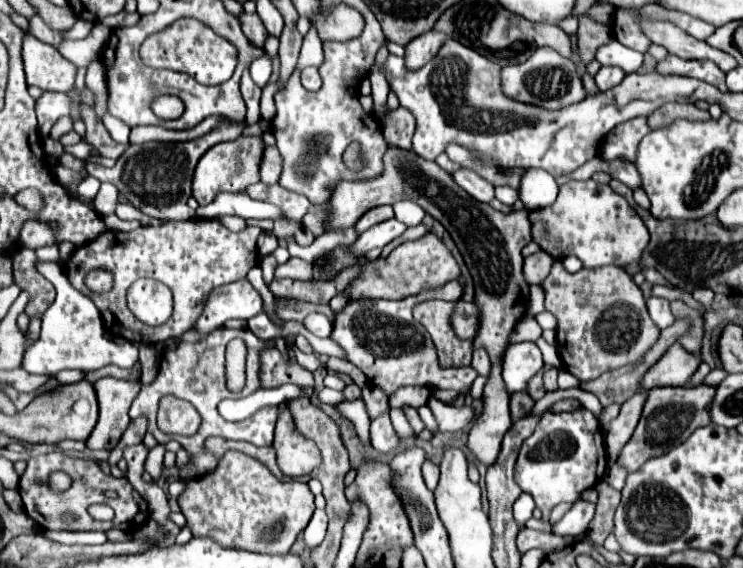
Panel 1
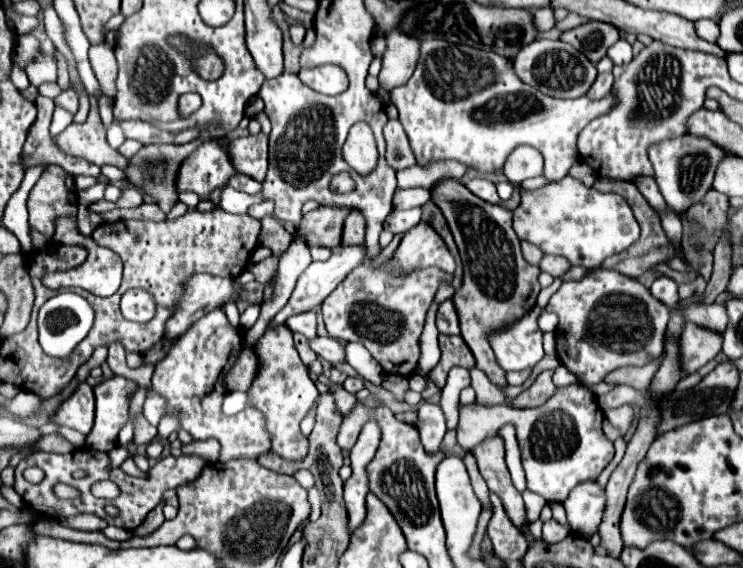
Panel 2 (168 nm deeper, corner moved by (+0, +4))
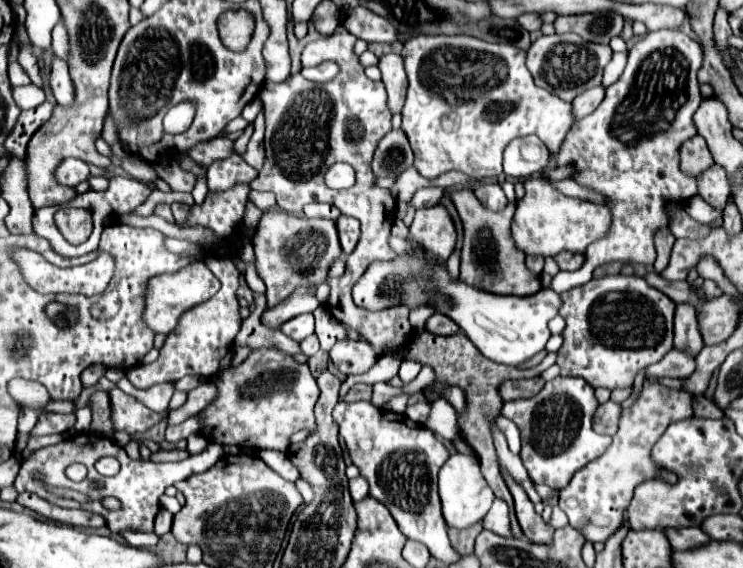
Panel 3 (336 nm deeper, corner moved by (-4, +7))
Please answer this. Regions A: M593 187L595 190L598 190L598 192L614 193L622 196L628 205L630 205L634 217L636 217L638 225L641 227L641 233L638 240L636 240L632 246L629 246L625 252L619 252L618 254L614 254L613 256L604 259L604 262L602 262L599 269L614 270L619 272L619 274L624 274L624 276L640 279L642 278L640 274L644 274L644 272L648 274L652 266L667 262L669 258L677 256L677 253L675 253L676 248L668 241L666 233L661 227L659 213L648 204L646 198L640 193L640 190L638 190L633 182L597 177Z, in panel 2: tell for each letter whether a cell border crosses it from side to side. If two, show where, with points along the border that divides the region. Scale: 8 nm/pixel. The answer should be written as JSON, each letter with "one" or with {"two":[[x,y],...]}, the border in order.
{"A":"one"}

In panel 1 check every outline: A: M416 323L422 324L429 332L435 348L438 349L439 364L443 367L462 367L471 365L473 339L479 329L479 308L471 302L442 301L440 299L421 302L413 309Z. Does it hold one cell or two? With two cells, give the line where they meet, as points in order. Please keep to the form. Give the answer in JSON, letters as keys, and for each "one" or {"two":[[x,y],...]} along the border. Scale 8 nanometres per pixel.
{"A":{"two":[[457,301],[450,317],[453,331],[461,339],[472,340]]}}

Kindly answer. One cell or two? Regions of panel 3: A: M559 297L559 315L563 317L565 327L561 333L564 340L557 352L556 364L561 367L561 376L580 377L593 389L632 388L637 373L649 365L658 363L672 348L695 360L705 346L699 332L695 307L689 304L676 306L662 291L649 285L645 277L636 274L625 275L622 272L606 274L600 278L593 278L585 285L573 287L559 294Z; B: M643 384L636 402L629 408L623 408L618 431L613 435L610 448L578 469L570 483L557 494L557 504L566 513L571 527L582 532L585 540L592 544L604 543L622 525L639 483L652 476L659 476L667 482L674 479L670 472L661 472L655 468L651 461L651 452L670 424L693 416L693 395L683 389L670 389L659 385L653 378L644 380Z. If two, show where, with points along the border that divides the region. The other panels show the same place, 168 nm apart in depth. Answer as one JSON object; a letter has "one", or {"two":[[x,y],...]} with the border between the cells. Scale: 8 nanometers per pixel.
{"A":{"two":[[676,306],[672,319],[673,347]]},"B":"one"}

